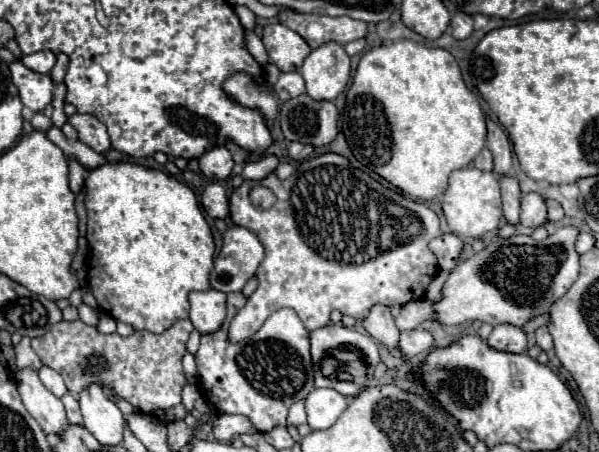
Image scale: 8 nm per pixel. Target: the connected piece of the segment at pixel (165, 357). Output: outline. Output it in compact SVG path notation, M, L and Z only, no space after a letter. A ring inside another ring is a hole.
M62 320L52 326L44 338L34 338L32 350L40 356L44 366L62 374L70 392L76 394L90 384L100 384L112 388L116 396L130 402L138 412L152 414L154 410L174 408L182 402L180 392L186 384L182 356L186 354L186 342L192 330L194 326L190 320L180 320L164 334L142 330L124 338L120 334L100 334L82 320Z

